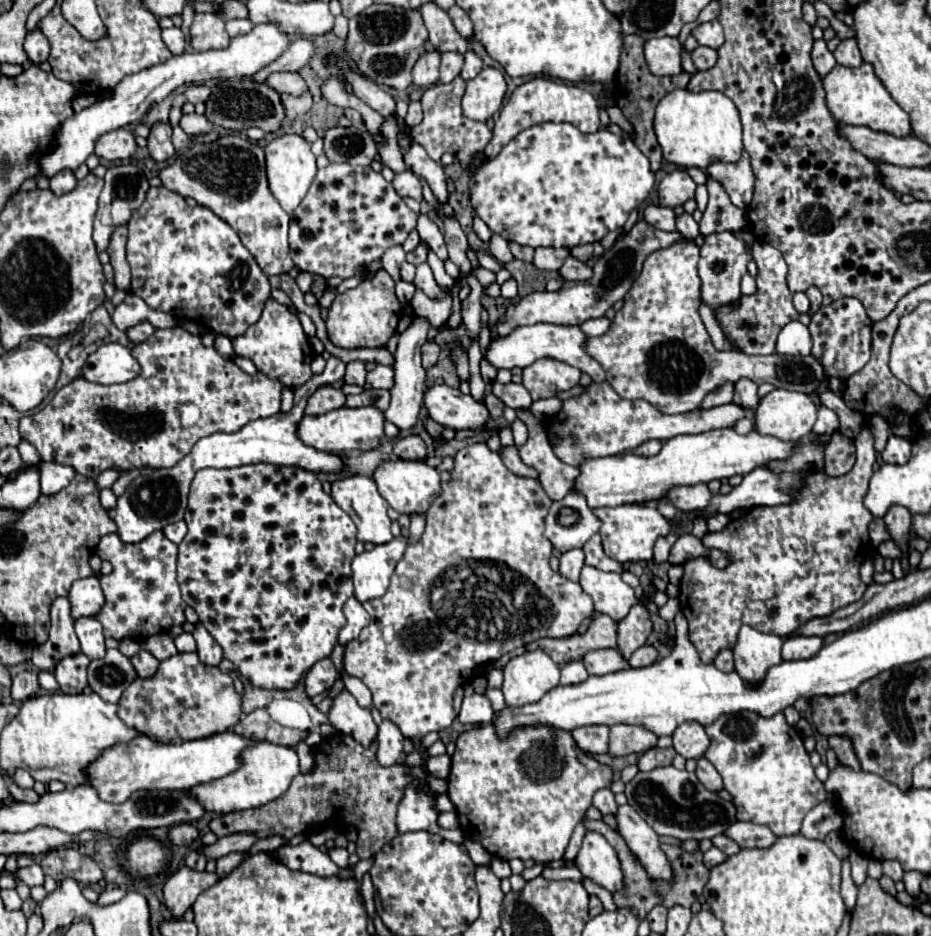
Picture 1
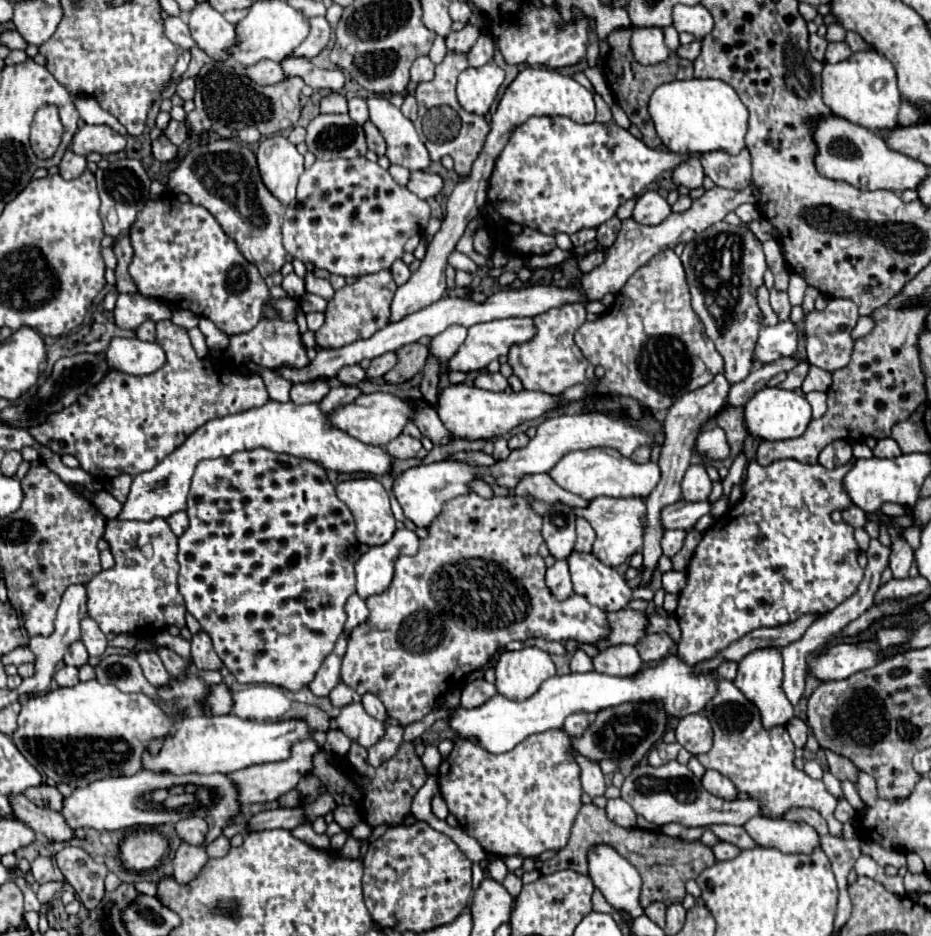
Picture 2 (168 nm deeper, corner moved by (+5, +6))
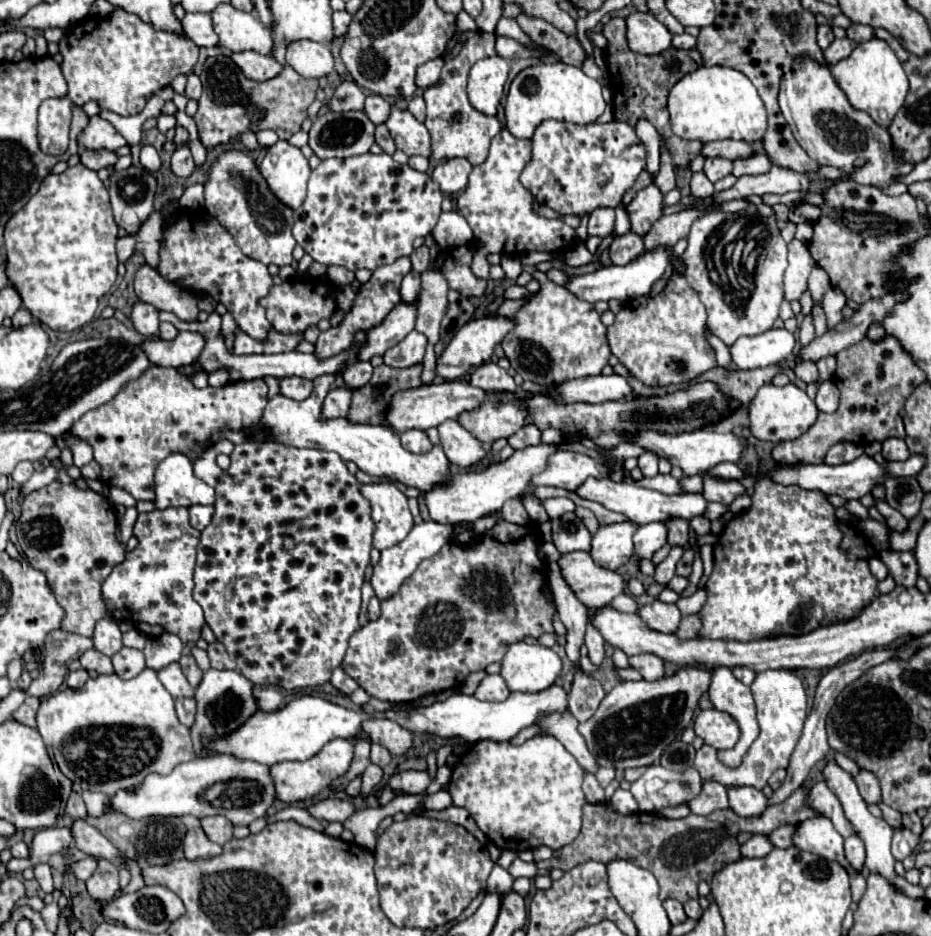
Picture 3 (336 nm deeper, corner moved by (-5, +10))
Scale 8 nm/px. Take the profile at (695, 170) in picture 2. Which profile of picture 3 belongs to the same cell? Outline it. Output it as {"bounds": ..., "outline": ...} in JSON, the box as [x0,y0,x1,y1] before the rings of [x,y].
{"bounds":[702,158,732,182],"outline":[[[706,158],[702,172],[706,174],[706,178],[710,182],[716,182],[716,180],[720,180],[732,172],[732,162],[724,160],[724,158]]]}

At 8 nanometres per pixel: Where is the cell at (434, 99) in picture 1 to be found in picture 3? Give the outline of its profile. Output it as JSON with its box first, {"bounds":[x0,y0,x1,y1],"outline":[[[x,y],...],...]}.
{"bounds":[424,32,502,166],"outline":[[[472,32],[468,40],[464,42],[464,48],[458,52],[458,56],[448,58],[440,80],[424,90],[424,100],[426,100],[426,128],[432,134],[432,158],[444,160],[444,158],[466,158],[472,166],[484,164],[488,158],[488,148],[492,138],[502,130],[502,124],[498,122],[496,116],[486,116],[472,108],[466,96],[466,80],[468,80],[468,70],[476,60],[494,56],[494,40],[496,34],[486,34],[486,32]]]}

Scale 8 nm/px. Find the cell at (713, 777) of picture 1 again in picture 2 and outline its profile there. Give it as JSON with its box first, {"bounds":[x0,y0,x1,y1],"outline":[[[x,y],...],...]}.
{"bounds":[702,770,738,800],"outline":[[[706,770],[704,778],[702,778],[702,786],[710,794],[714,794],[714,796],[718,796],[722,800],[736,800],[738,798],[738,790],[734,788],[734,784],[716,770]]]}

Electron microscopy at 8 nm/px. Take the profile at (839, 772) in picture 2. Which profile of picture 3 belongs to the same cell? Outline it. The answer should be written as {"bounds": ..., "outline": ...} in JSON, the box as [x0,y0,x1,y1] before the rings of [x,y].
{"bounds":[854,768,880,804],"outline":[[[860,768],[860,772],[854,776],[854,782],[858,786],[860,796],[868,804],[878,804],[880,802],[880,784],[878,784],[878,778],[872,772]]]}

